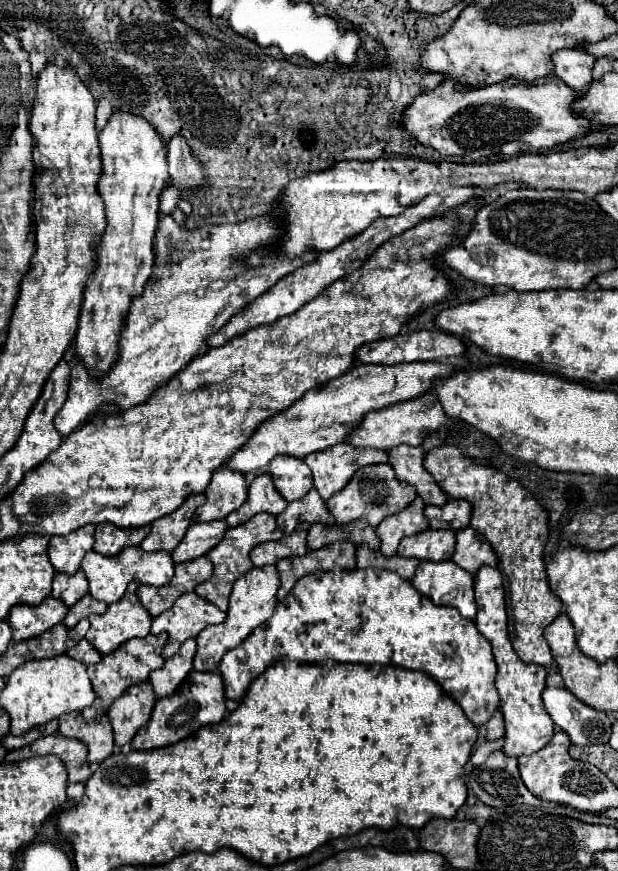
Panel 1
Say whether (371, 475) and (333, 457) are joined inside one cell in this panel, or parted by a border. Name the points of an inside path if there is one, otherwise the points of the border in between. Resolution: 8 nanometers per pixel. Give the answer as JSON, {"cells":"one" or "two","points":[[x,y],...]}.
{"cells":"two","points":[[325,501],[334,497],[334,494],[337,494],[340,490],[343,490],[358,470],[366,466],[387,463]]}

